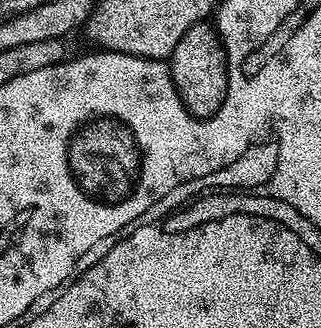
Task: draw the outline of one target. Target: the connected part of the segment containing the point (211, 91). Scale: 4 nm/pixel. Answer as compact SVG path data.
M199 21L183 34L169 57L170 74L184 107L194 118L213 118L226 98L229 67L224 41L210 23Z

